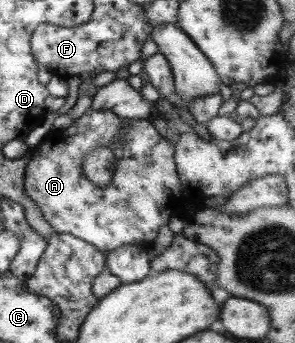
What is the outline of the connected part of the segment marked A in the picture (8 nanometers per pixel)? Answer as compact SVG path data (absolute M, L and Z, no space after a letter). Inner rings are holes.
M88 109L68 129L52 129L45 140L33 147L26 170L23 170L24 194L37 205L52 230L84 240L103 254L121 245L150 245L160 226L167 224L169 218L177 214L175 204L183 199L173 162L173 145L167 137L160 136L149 120L131 119L125 137L121 141L113 141L121 128L122 119L113 112ZM97 146L113 151L112 180L103 187L80 178L83 157Z

